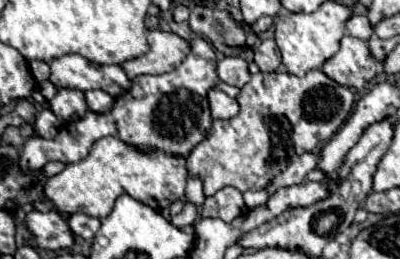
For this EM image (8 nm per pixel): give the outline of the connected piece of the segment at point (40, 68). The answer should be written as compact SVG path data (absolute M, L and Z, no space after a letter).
M35 59L35 61L31 61L29 65L31 65L31 73L35 75L37 81L43 81L43 79L49 77L49 65L47 65L45 61L37 61L37 59Z

